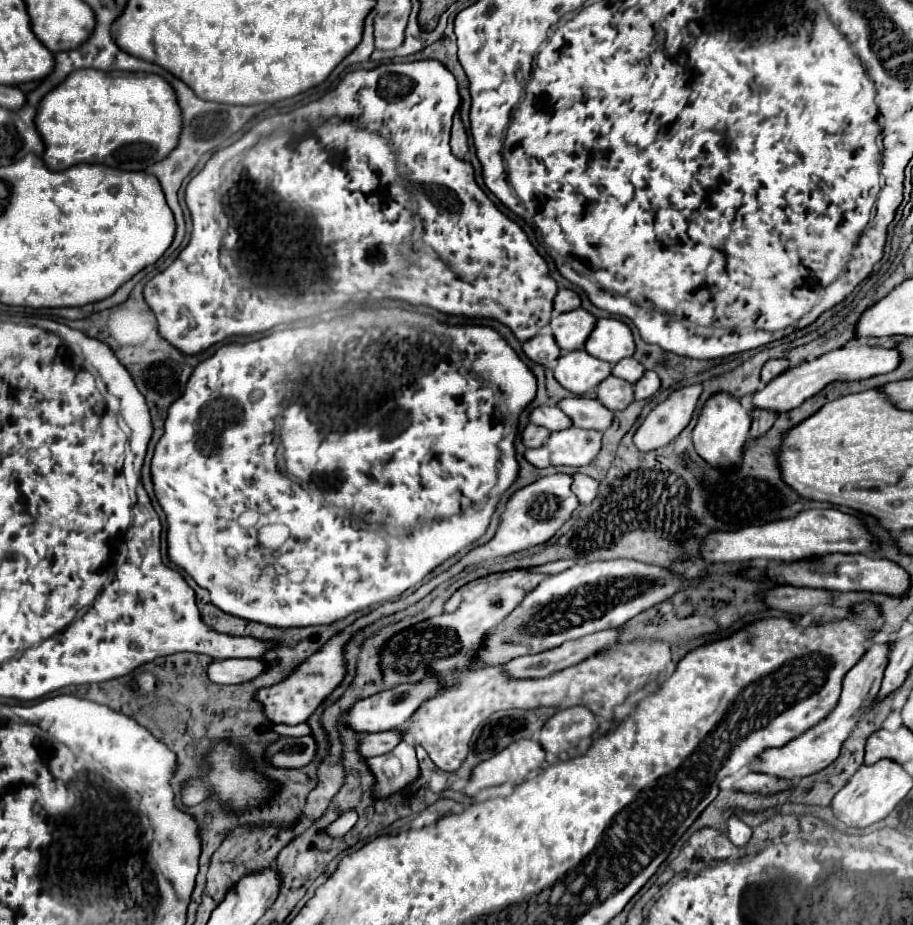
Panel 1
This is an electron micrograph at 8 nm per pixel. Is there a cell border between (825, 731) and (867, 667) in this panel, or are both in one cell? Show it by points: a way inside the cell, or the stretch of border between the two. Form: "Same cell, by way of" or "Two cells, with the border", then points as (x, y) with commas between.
Same cell, by way of (827, 725)

